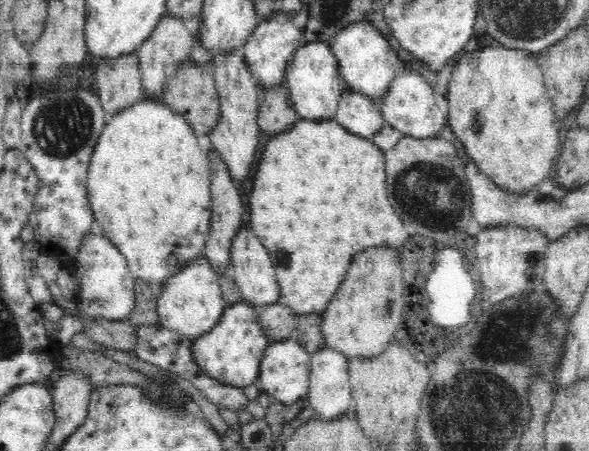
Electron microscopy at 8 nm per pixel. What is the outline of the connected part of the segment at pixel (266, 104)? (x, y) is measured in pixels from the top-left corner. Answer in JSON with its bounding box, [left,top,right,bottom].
[257,85,300,137]

